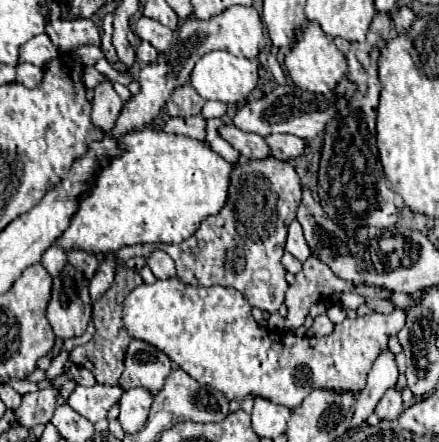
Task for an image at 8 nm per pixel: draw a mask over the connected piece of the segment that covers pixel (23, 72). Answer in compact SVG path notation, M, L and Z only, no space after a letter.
M20 63L18 67L18 75L16 75L16 81L26 85L26 87L36 87L40 81L42 81L42 75L44 71L36 65L30 65L30 63Z

